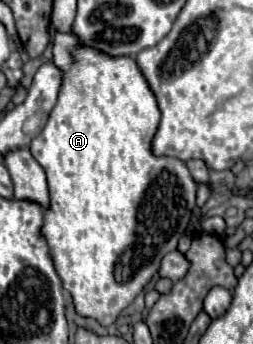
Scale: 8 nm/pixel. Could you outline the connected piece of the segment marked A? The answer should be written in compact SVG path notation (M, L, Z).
M57 33L53 37L53 59L55 65L63 71L63 85L59 91L59 99L57 105L53 107L47 125L43 127L43 131L31 141L29 149L33 153L33 157L39 161L39 165L45 169L47 175L47 183L49 183L49 207L43 213L43 227L41 227L41 235L49 245L49 255L55 263L55 271L63 283L63 289L69 291L75 311L81 317L91 317L101 325L113 325L115 319L119 317L119 313L133 303L133 299L143 291L143 287L151 281L151 277L159 271L161 259L177 249L177 243L181 239L181 235L185 233L189 219L191 219L191 211L195 207L195 191L197 191L197 183L193 181L189 169L185 167L183 161L175 159L175 157L155 157L151 153L151 139L157 131L159 119L161 119L161 111L157 107L157 99L153 95L153 91L149 89L143 73L139 71L135 59L131 57L107 57L103 53L97 53L95 49L83 47L79 45L77 37L73 33Z

